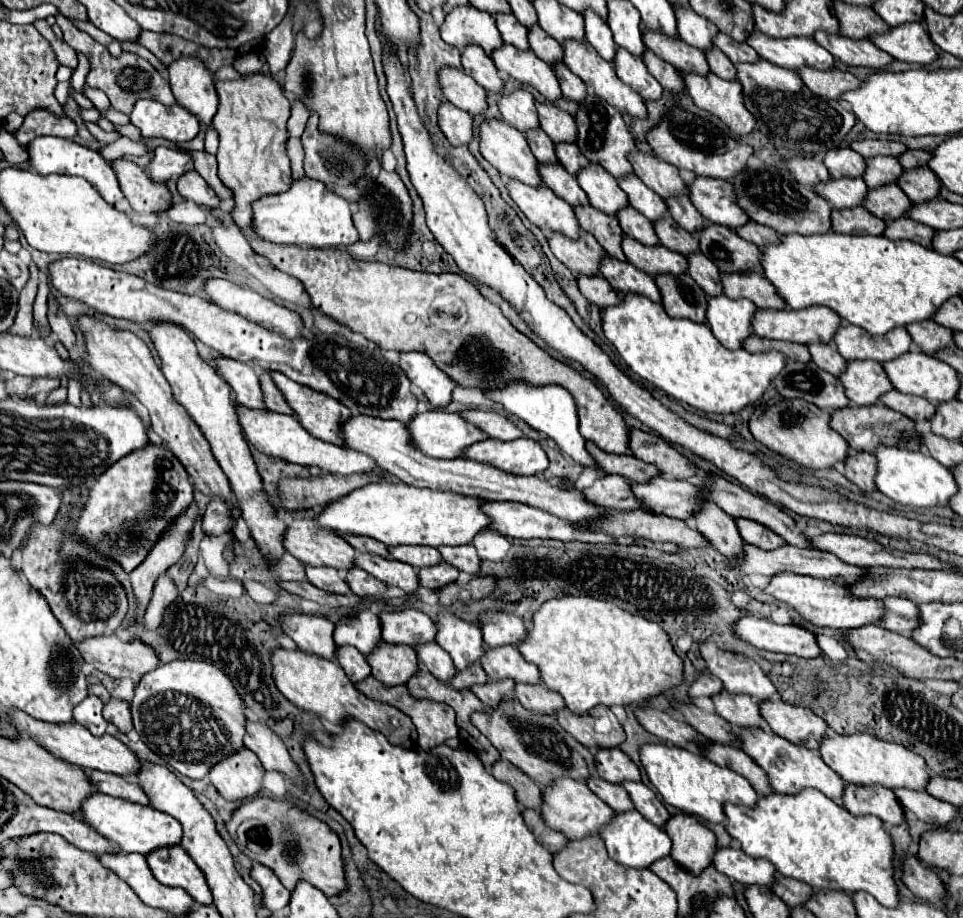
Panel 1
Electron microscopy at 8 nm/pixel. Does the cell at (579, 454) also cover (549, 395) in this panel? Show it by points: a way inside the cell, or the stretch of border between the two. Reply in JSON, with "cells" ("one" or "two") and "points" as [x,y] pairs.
{"cells":"one","points":[[572,448],[557,410]]}

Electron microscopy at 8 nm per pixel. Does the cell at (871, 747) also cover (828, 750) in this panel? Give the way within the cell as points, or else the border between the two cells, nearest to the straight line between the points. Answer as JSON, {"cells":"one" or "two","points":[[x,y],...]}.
{"cells":"one","points":[[857,759]]}

